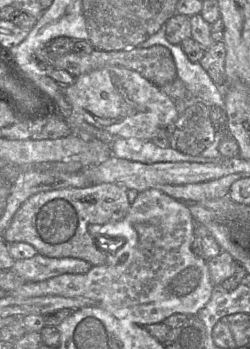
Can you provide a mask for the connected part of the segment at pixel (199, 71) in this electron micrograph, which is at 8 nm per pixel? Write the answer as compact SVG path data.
M164 25L138 48L150 48L160 45L167 48L173 57L177 77L185 84L188 94L199 99L208 106L218 106L225 109L224 91L210 78L199 62L190 62L179 44L170 43L165 36Z

